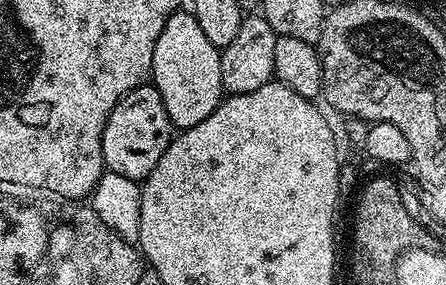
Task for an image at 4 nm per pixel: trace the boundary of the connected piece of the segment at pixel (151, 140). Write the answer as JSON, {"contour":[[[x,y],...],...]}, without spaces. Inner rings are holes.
{"contour":[[[141,85],[135,87],[131,93],[120,100],[120,104],[110,113],[102,133],[102,157],[104,166],[109,171],[118,173],[122,177],[130,177],[133,181],[143,181],[158,165],[158,157],[166,153],[168,144],[174,138],[174,128],[170,117],[166,113],[166,105],[162,105],[162,97],[155,85]]]}

